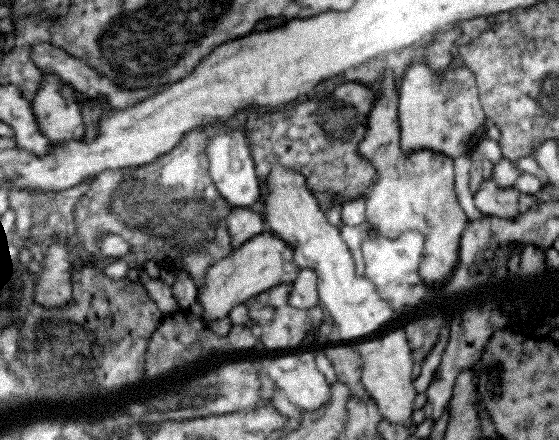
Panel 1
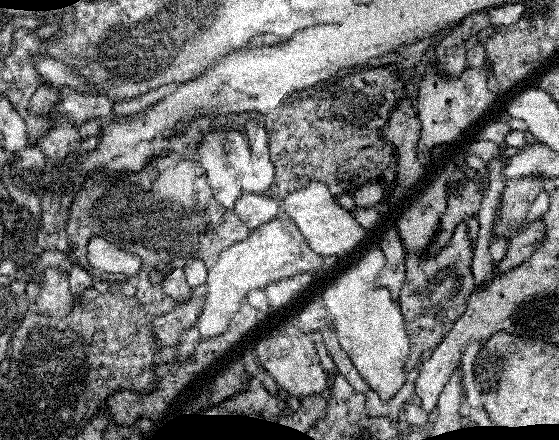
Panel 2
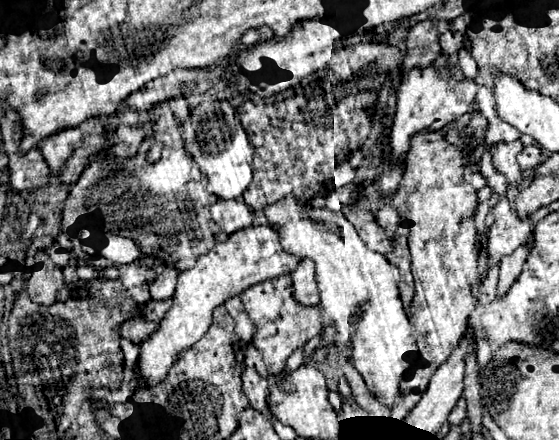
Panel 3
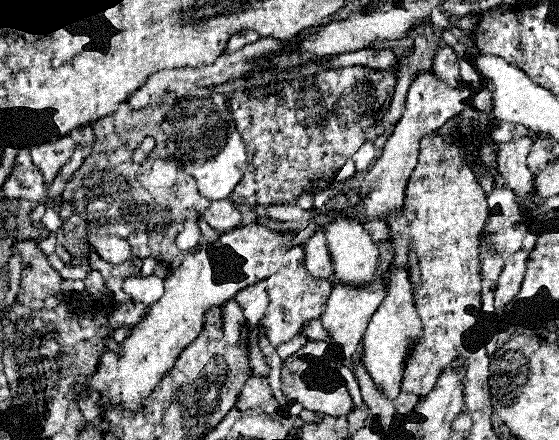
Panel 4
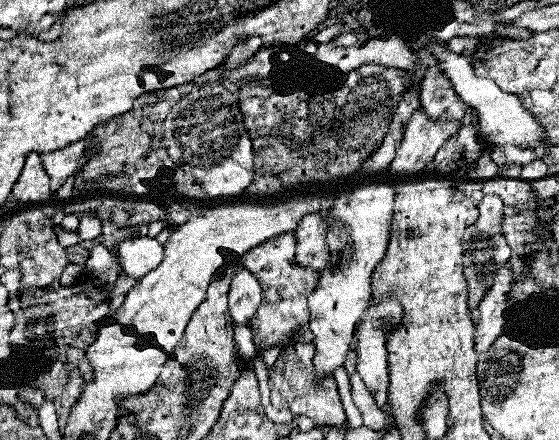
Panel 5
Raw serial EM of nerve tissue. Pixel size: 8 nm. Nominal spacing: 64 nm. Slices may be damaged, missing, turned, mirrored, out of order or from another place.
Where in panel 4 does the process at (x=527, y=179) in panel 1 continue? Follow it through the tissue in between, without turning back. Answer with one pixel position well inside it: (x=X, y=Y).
(x=541, y=154)

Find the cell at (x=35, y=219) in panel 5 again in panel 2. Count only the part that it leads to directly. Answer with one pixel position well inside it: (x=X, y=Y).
(x=55, y=299)

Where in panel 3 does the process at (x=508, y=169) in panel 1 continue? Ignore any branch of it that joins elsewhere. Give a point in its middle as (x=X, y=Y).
(x=504, y=156)

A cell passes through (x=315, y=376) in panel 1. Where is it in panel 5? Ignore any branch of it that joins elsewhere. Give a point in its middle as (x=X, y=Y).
(x=292, y=381)

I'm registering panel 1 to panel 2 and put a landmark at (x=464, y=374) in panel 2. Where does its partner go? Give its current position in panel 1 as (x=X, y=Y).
(x=466, y=379)

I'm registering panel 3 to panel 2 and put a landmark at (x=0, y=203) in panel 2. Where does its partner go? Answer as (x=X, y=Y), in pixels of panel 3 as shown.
(x=1, y=198)

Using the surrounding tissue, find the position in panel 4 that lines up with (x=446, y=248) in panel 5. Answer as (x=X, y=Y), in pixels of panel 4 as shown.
(x=456, y=247)

